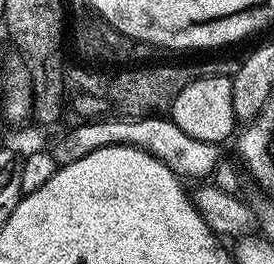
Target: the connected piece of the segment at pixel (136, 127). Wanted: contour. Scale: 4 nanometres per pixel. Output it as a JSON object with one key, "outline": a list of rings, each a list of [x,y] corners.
{"outline":[[[166,115],[150,116],[144,120],[88,120],[76,125],[53,145],[55,160],[61,166],[77,162],[85,158],[85,154],[93,154],[93,150],[124,144],[153,154],[153,158],[169,166],[169,170],[173,170],[173,174],[184,181],[203,182],[214,173],[221,159],[220,145],[189,138],[189,134],[185,134],[185,130],[181,130],[181,126],[177,126]]]}

